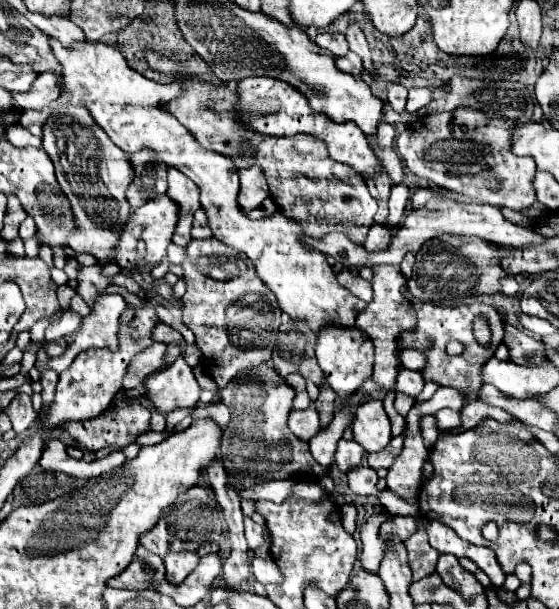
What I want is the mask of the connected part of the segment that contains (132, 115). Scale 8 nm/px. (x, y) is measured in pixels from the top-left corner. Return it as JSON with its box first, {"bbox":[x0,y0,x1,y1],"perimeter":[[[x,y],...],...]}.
{"bbox":[51,39,365,333],"perimeter":[[[51,39],[51,47],[57,61],[63,65],[65,91],[58,98],[59,102],[85,107],[95,123],[125,153],[131,155],[141,151],[141,147],[149,147],[165,165],[185,173],[199,187],[199,200],[207,211],[213,237],[253,261],[257,277],[277,297],[283,313],[305,319],[315,333],[325,323],[347,327],[355,325],[355,317],[365,309],[365,301],[357,299],[337,283],[323,253],[301,241],[303,227],[299,221],[287,221],[287,217],[279,211],[261,219],[249,219],[237,202],[240,182],[233,161],[203,148],[173,115],[163,113],[157,107],[159,103],[175,99],[181,93],[181,81],[161,85],[145,79],[127,65],[125,57],[117,49],[103,43],[77,43],[71,49],[65,49]]]}

